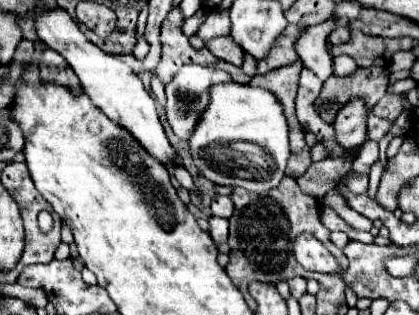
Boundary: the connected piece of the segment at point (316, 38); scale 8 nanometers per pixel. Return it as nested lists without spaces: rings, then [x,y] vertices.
[[[329,18],[317,26],[303,30],[301,38],[297,38],[297,54],[305,62],[305,66],[317,74],[319,80],[327,80],[333,74],[333,58],[327,52],[327,36],[335,28],[335,20]]]

